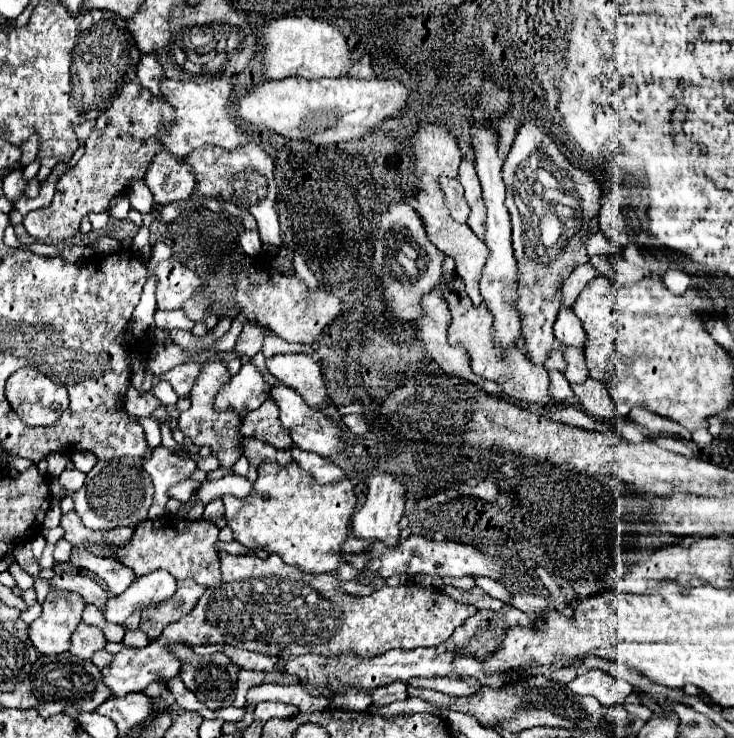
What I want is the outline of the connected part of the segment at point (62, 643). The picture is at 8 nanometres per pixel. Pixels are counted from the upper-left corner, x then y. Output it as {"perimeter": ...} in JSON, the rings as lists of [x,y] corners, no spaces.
{"perimeter":[[[50,587],[42,615],[30,623],[30,641],[42,655],[60,655],[70,649],[70,637],[82,621],[82,595]]]}

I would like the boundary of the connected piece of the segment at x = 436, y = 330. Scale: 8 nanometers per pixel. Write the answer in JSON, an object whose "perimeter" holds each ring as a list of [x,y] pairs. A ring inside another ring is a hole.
{"perimeter":[[[432,291],[430,295],[426,295],[426,299],[422,299],[422,307],[424,307],[426,315],[424,315],[422,319],[416,319],[416,325],[418,325],[418,337],[422,339],[422,345],[424,345],[426,353],[428,353],[446,373],[452,373],[452,375],[456,375],[458,379],[466,379],[466,381],[478,385],[480,389],[484,389],[484,391],[490,393],[490,395],[498,395],[498,393],[500,393],[500,387],[498,387],[496,383],[490,383],[490,381],[486,381],[486,379],[482,379],[482,377],[478,377],[478,375],[474,375],[474,373],[470,371],[470,359],[468,359],[466,351],[460,349],[460,347],[450,347],[450,345],[448,345],[448,331],[446,331],[446,327],[448,327],[448,323],[450,323],[450,311],[448,311],[446,301],[442,299],[442,295],[440,295],[438,291]]]}

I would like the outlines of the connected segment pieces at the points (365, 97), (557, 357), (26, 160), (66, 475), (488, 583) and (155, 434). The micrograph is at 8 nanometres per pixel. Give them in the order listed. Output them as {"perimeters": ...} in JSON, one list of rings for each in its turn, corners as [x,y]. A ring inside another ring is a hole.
{"perimeters":[[[[286,77],[280,81],[264,81],[254,85],[254,89],[238,101],[238,115],[248,123],[268,127],[290,139],[306,139],[316,145],[342,143],[354,139],[366,139],[372,135],[380,123],[390,117],[400,115],[406,107],[408,89],[398,79],[354,79],[354,77],[338,77],[338,79],[302,79],[302,77]]],[[[554,349],[550,351],[548,359],[544,361],[544,367],[550,371],[550,369],[558,369],[558,371],[564,371],[566,363],[564,363],[564,357],[562,357],[562,351],[560,349]]],[[[30,135],[30,139],[26,139],[22,145],[20,145],[20,151],[22,151],[22,165],[30,165],[36,155],[38,155],[38,137],[36,135]]],[[[66,469],[58,477],[60,484],[71,492],[78,491],[86,481],[86,474],[77,471],[77,469]],[[76,470],[76,471],[71,471]]],[[[474,577],[474,581],[476,581],[476,585],[478,585],[478,587],[482,587],[488,595],[492,595],[492,597],[496,597],[496,599],[504,601],[504,603],[510,603],[512,593],[510,593],[502,583],[492,581],[492,579],[486,579],[486,577]]],[[[139,417],[138,423],[144,429],[146,439],[150,447],[155,448],[161,445],[161,432],[159,424],[151,417]]]]}

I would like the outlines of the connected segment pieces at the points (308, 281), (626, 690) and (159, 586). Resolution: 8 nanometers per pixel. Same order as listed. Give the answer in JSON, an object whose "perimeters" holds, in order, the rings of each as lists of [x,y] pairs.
{"perimeters":[[[[294,253],[294,269],[308,287],[317,289],[320,286],[320,281],[318,281],[318,278],[307,267],[305,260],[302,258],[303,257],[299,253]]],[[[584,671],[580,673],[572,683],[568,683],[574,693],[580,695],[592,695],[602,705],[622,705],[630,693],[634,693],[634,687],[628,681],[616,679],[606,671]]],[[[162,569],[152,571],[144,577],[138,577],[118,597],[110,597],[104,617],[112,623],[122,625],[126,617],[130,617],[134,611],[146,611],[152,607],[156,609],[174,593],[176,593],[176,579],[168,571],[162,571]]]]}

